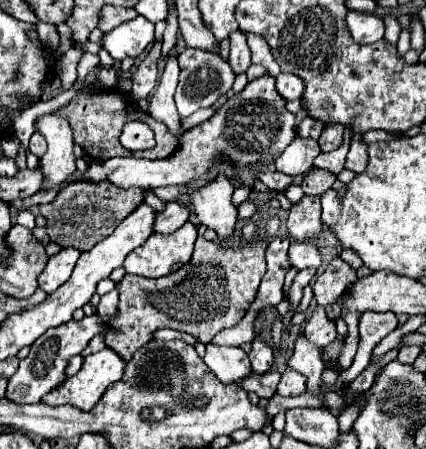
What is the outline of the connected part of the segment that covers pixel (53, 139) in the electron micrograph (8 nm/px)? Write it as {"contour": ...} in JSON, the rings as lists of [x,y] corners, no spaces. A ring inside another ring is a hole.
{"contour":[[[55,112],[43,114],[35,120],[37,132],[47,140],[47,152],[41,158],[41,168],[45,174],[43,188],[63,184],[71,172],[75,172],[73,156],[73,134],[69,120]]]}

